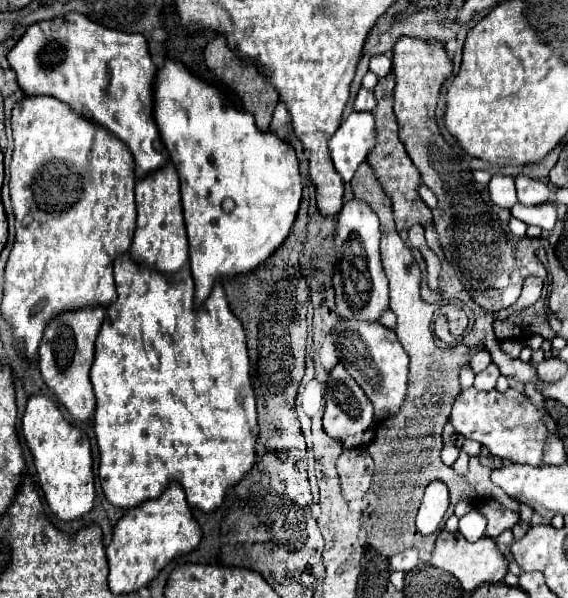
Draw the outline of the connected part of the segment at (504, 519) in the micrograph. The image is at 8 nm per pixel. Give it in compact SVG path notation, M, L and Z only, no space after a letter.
M483 501L479 505L479 511L481 515L487 519L487 529L485 529L485 535L487 537L497 537L501 535L505 529L511 529L517 521L519 521L519 515L515 515L513 511L505 509L503 505L499 505L497 501Z

